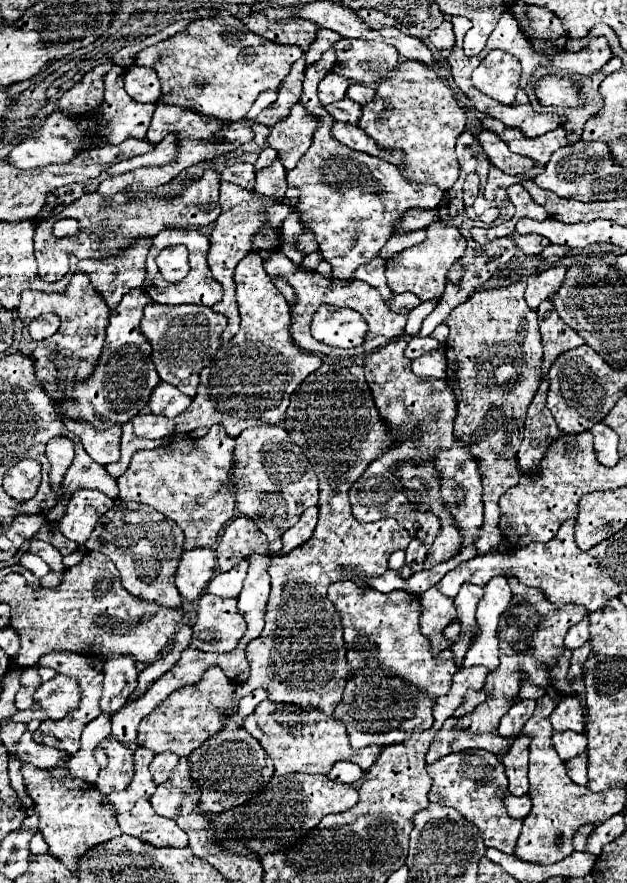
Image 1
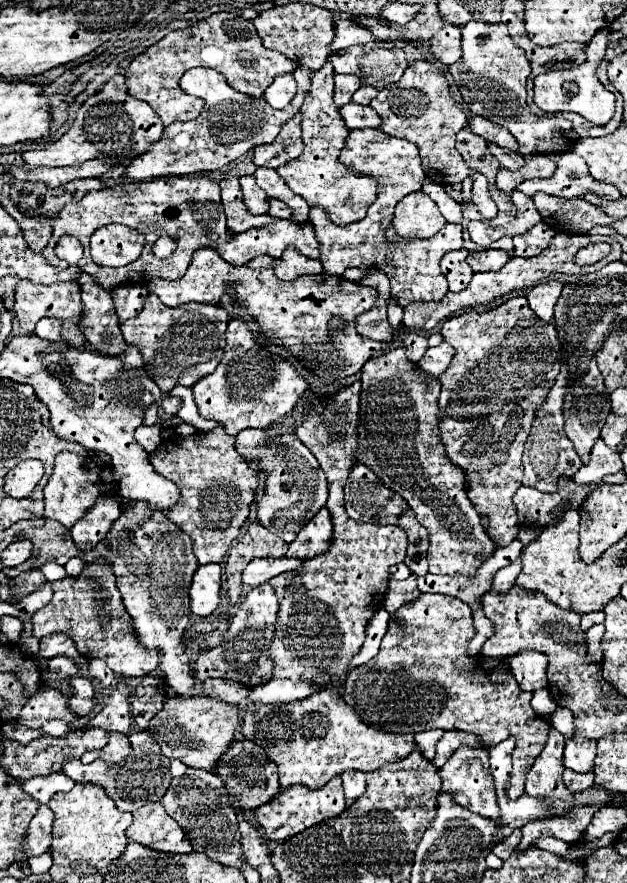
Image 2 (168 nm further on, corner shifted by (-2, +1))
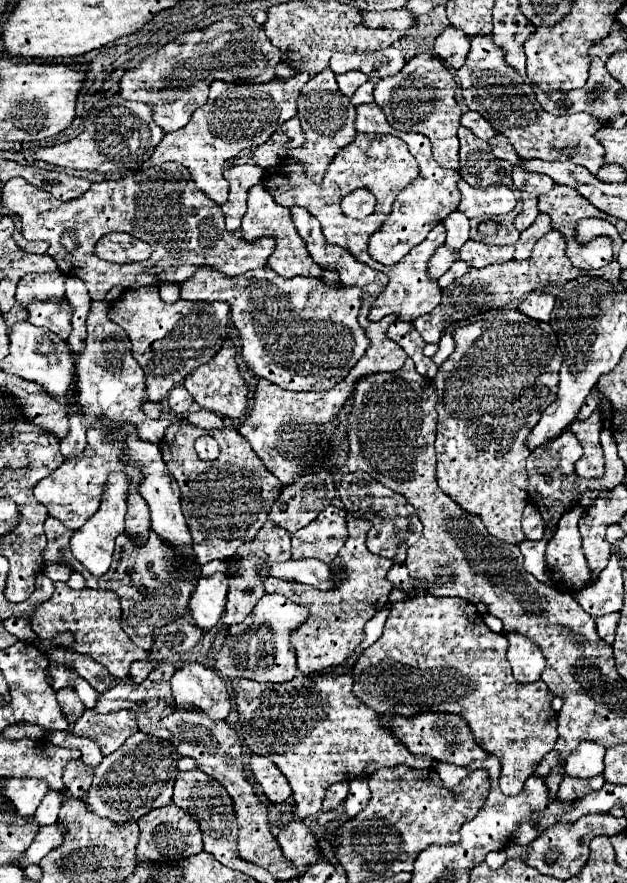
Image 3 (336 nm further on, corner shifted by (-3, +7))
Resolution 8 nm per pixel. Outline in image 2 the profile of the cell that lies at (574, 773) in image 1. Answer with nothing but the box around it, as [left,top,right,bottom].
[564,770,594,794]

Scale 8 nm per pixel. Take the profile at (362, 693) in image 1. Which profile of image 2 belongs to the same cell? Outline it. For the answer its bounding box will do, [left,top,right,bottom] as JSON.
[342,594,550,800]

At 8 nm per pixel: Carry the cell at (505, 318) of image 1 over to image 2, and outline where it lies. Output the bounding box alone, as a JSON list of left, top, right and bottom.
[438,296,562,546]

